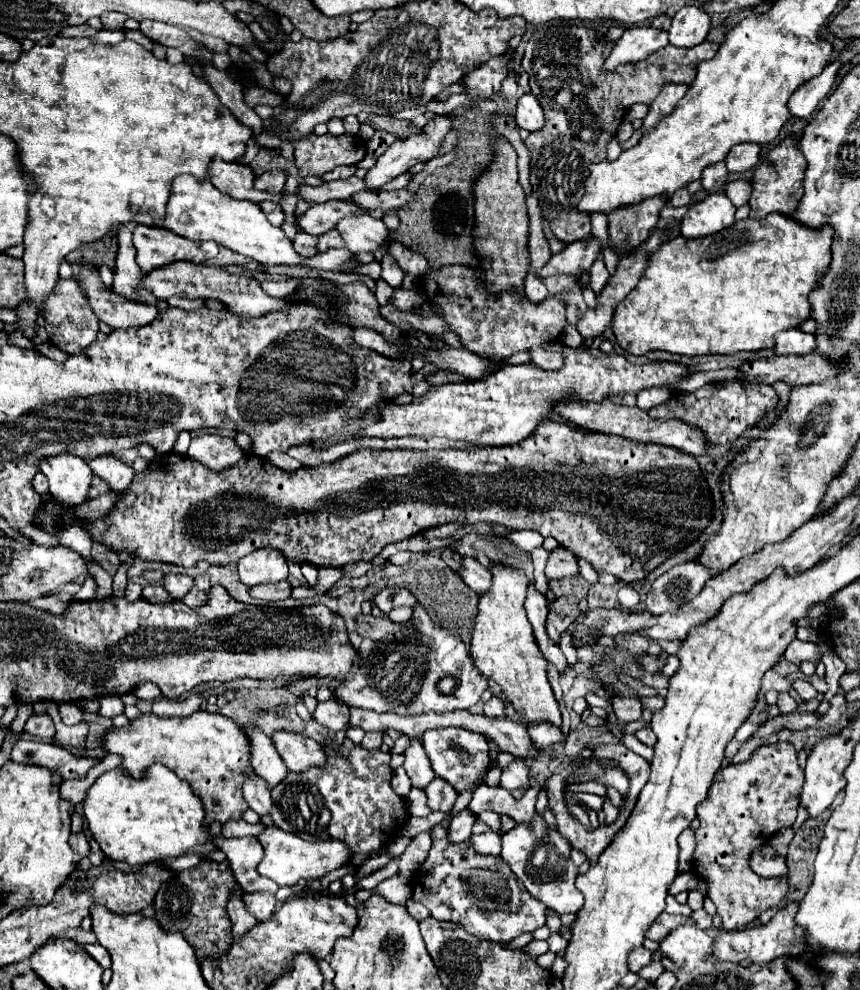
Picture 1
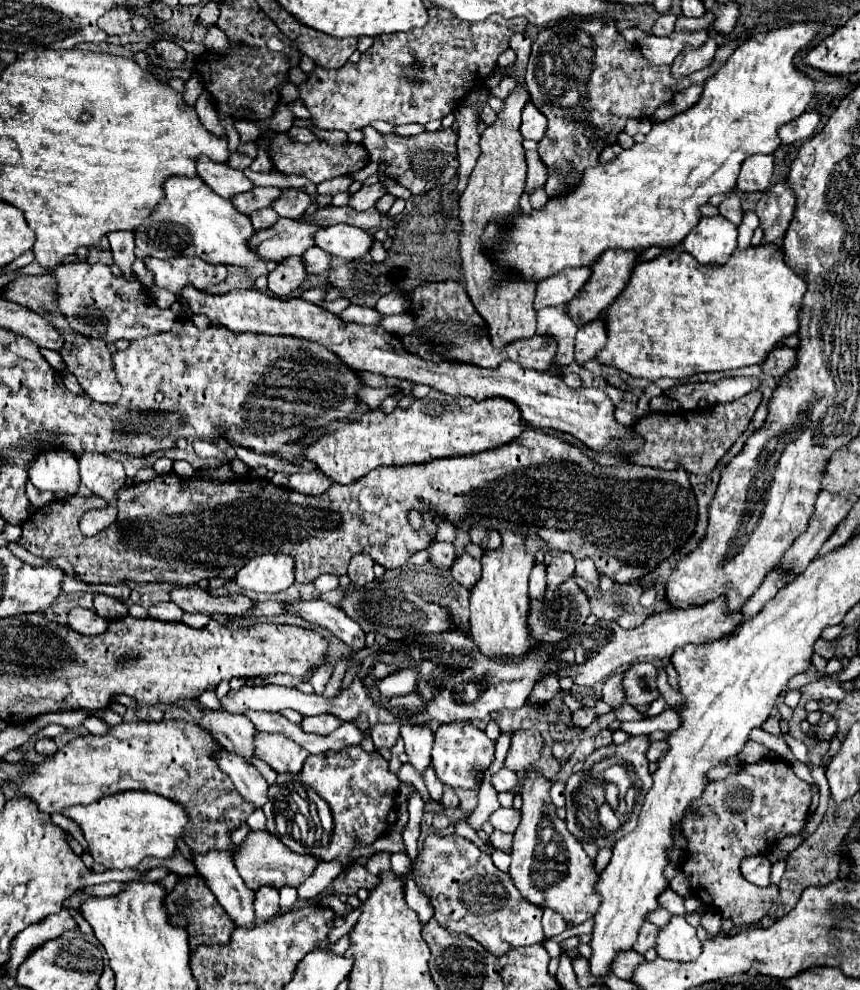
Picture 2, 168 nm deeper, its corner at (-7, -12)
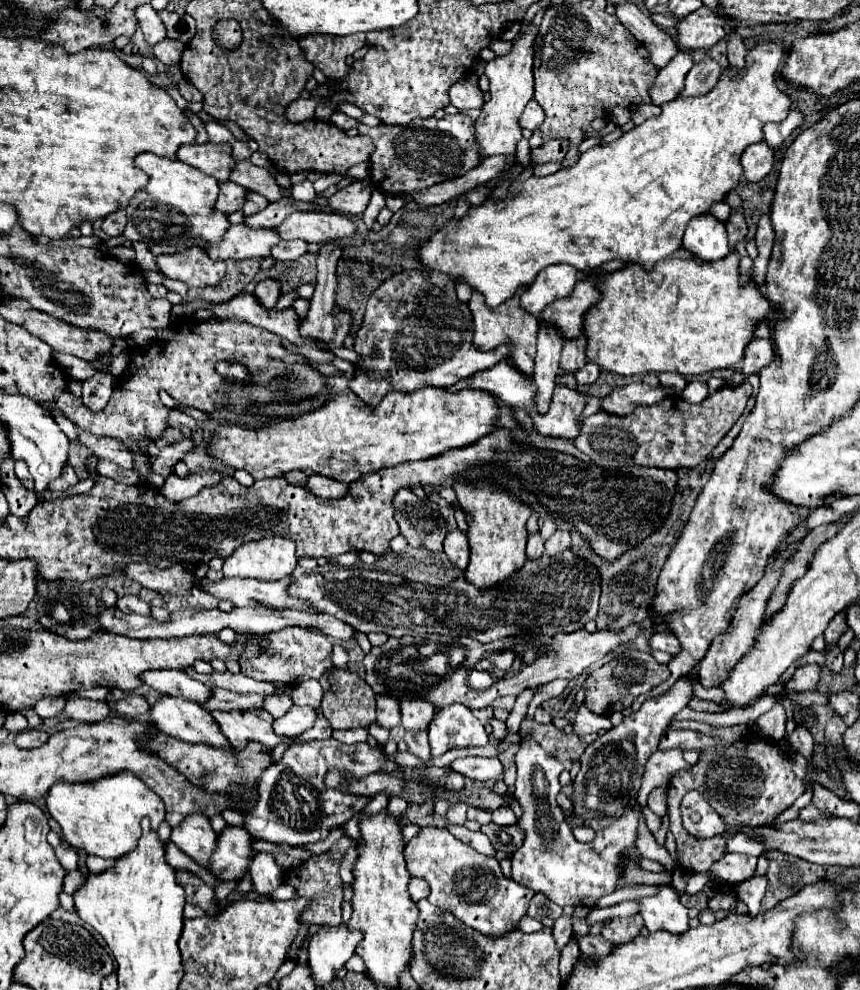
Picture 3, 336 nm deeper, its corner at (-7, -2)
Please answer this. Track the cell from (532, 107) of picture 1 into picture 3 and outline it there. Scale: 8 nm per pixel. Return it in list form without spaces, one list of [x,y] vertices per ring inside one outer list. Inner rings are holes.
[[[529,100],[529,104],[525,106],[523,114],[519,116],[519,124],[521,124],[521,128],[535,130],[535,128],[539,128],[539,126],[541,126],[543,118],[545,118],[545,114],[543,114],[541,106],[539,106],[535,100]]]

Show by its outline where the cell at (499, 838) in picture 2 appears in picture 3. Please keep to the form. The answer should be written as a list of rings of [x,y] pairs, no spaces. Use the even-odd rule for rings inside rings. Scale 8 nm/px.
[[[487,824],[487,826],[481,826],[481,832],[491,840],[493,848],[499,852],[511,854],[523,844],[523,830],[519,830],[519,826]]]

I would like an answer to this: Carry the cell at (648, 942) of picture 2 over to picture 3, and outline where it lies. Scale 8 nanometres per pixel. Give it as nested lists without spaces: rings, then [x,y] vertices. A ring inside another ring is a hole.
[[[639,914],[629,918],[613,918],[605,924],[601,936],[613,944],[621,944],[633,940],[641,932],[641,928],[643,928],[643,918]]]

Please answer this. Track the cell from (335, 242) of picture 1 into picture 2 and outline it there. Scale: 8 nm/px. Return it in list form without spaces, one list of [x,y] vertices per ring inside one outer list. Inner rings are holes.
[[[313,246],[303,254],[303,260],[305,260],[309,274],[323,274],[323,272],[329,270],[331,256],[327,256],[327,252],[323,252],[323,248]]]

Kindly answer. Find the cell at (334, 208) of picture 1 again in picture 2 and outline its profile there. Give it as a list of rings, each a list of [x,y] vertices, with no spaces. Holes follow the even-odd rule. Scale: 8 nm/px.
[[[279,218],[279,222],[267,230],[259,230],[251,238],[251,246],[265,260],[285,260],[293,254],[301,256],[307,248],[315,246],[315,232],[321,226],[307,224],[305,220],[287,220]]]

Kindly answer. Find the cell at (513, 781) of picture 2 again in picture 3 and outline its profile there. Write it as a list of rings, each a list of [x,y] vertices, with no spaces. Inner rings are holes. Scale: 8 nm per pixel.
[[[467,756],[467,758],[457,758],[451,764],[453,772],[459,772],[471,780],[487,782],[487,780],[497,780],[503,774],[503,764],[497,758],[479,758],[479,756]]]

